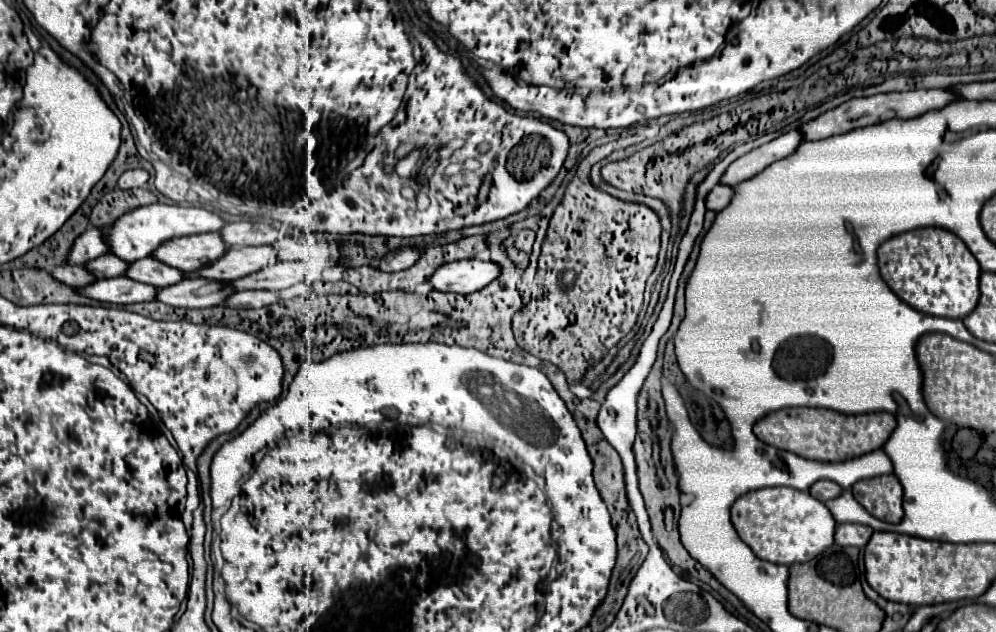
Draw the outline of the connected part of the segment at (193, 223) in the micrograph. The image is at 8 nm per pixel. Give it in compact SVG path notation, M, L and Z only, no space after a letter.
M154 203L148 207L140 207L140 211L130 211L124 215L124 219L118 219L110 229L106 229L108 245L112 247L112 253L118 255L124 261L138 261L144 257L154 255L154 251L176 237L196 235L196 233L210 233L220 231L226 225L226 221L216 215L214 211L208 211L204 207L184 207L184 205L166 205L166 203Z

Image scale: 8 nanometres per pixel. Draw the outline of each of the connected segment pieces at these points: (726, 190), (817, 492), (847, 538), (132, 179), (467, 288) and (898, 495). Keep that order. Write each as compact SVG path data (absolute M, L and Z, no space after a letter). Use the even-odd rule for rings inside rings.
M716 185L706 201L706 207L712 211L722 211L732 201L732 187L730 185Z
M816 481L812 487L810 487L810 495L820 499L820 501L828 501L828 499L834 499L842 493L840 485L832 483L832 481Z
M846 523L836 527L836 543L842 547L858 547L864 549L866 543L870 541L874 529L866 525L856 525L856 523Z
M132 169L126 171L120 179L118 179L118 187L120 189L134 189L134 187L144 187L148 183L150 175L144 169Z
M462 259L452 261L436 269L430 283L438 291L452 291L452 293L474 293L490 285L500 277L500 265L494 261L480 261L480 259Z
M896 475L862 479L852 487L854 499L876 519L900 523L902 519L902 485Z

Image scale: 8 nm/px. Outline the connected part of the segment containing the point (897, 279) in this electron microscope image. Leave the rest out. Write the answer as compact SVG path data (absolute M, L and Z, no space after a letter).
M924 227L890 237L878 249L878 267L888 287L904 303L926 315L964 319L978 305L980 265L968 247L946 229Z

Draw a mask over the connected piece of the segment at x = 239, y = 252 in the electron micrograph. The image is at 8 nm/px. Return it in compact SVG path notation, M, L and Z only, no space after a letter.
M228 245L228 251L224 257L220 257L212 267L204 267L204 269L200 269L200 273L194 273L194 275L208 277L208 279L220 279L226 283L226 281L236 281L240 277L252 275L252 273L268 267L274 259L276 259L276 249L272 245L246 245L246 247L230 247Z

